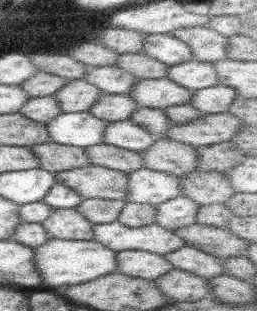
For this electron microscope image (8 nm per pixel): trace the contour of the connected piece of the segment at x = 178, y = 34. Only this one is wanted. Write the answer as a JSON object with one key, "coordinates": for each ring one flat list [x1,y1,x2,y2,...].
{"coordinates":[[188,27,188,29,174,29,171,35,179,39,190,49,192,59,214,63,216,59,224,59,224,45,226,39,218,33,202,27]]}

